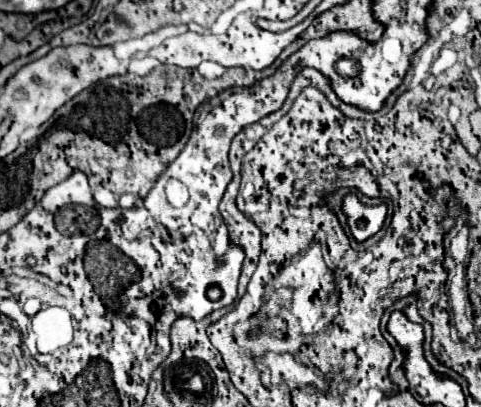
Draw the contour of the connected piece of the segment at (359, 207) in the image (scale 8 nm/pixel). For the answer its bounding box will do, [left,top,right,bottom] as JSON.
[341,194,387,242]

